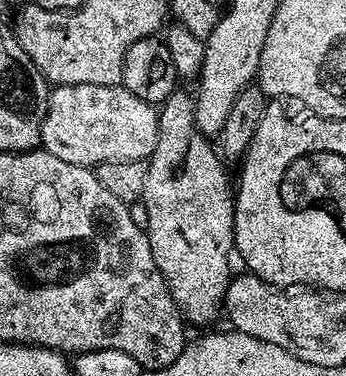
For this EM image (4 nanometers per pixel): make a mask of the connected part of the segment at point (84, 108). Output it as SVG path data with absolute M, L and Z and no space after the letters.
M77 84L76 86L55 86L47 99L47 111L41 124L41 146L53 156L69 164L94 168L101 162L113 160L150 159L157 144L159 116L152 103L133 96L122 84L118 86L98 86L97 84Z

